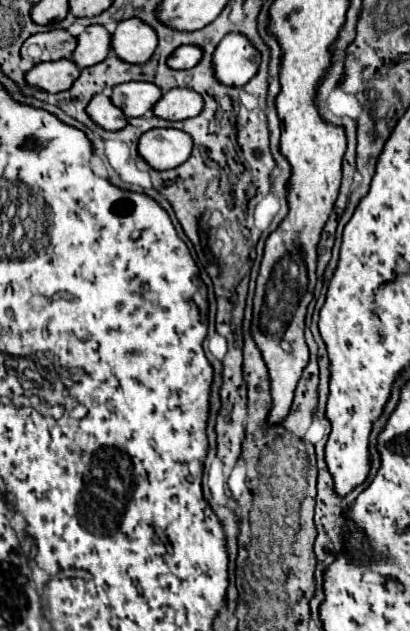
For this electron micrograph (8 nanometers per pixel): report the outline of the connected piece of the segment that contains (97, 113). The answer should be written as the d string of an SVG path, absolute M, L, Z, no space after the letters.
M96 94L90 100L88 114L90 114L90 118L98 126L102 126L104 130L112 130L112 132L122 130L128 124L124 112L118 106L114 106L112 100L110 100L110 96L106 96L106 94Z

